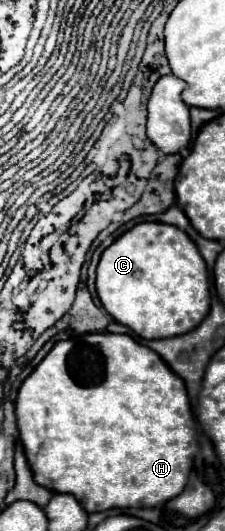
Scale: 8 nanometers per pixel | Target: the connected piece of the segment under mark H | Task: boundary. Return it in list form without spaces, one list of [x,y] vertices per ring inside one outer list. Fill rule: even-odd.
[[[92,332],[92,334],[74,336],[74,338],[68,338],[68,340],[54,344],[54,348],[48,352],[48,356],[22,382],[16,398],[16,418],[19,439],[24,444],[24,452],[26,452],[28,464],[32,466],[32,474],[34,474],[36,482],[52,492],[72,494],[84,506],[84,510],[88,514],[110,510],[110,508],[156,508],[156,506],[176,498],[176,494],[180,494],[188,482],[188,474],[190,474],[194,456],[198,452],[197,426],[189,404],[188,394],[186,394],[184,380],[180,376],[176,376],[154,350],[138,344],[128,334]]]

